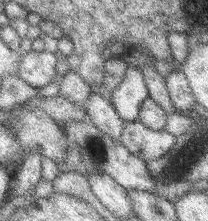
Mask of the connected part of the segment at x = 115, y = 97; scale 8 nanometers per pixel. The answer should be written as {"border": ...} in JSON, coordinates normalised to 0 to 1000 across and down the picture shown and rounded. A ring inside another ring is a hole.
{"border":[[[611,299],[567,389],[505,425],[529,452],[529,471],[548,480],[577,543],[606,552],[654,548],[678,462],[712,443],[683,321]]]}

